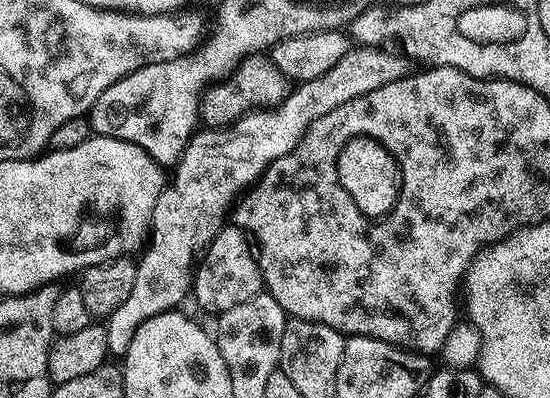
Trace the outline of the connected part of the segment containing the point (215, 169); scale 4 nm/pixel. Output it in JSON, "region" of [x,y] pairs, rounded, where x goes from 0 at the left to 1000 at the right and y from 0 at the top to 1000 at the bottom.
{"region":[[[665,113],[635,121],[633,133],[622,148],[615,148],[615,158],[607,158],[607,168],[600,168],[600,178],[593,178],[593,188],[578,188],[578,198],[544,206],[525,231],[524,246],[502,271],[451,284],[444,294],[435,294],[424,314],[405,324],[373,322],[351,342],[349,352],[342,357],[342,367],[336,369],[333,389],[327,392],[327,402],[316,417],[320,437],[315,445],[311,437],[309,470],[302,470],[291,482],[276,523],[273,603],[247,656],[244,721],[222,761],[222,771],[215,771],[215,781],[207,781],[187,809],[198,889],[225,889],[244,852],[244,832],[258,812],[265,812],[265,802],[325,779],[333,769],[327,764],[340,746],[344,754],[345,729],[353,716],[353,668],[358,663],[360,648],[407,573],[411,548],[438,487],[464,465],[491,410],[498,410],[505,399],[513,399],[513,389],[535,379],[542,349],[549,349],[549,339],[556,339],[564,317],[587,307],[600,279],[625,274],[636,259],[636,249],[673,239],[673,229],[687,229],[687,219],[702,219],[702,209],[716,209],[724,198],[742,191],[744,146],[725,131],[722,131],[724,136],[711,133],[705,123],[691,121],[698,118]]]}

